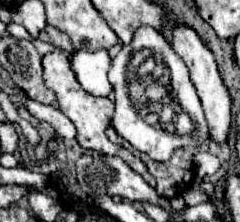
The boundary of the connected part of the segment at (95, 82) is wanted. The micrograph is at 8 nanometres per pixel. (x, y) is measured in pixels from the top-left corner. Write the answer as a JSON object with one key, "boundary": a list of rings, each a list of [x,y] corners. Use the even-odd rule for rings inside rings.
{"boundary":[[[78,50],[72,54],[72,70],[76,72],[78,82],[82,84],[84,90],[88,90],[94,96],[108,96],[112,86],[108,82],[108,66],[110,66],[110,56],[108,50]]]}

